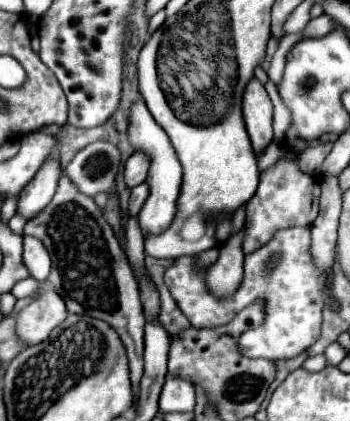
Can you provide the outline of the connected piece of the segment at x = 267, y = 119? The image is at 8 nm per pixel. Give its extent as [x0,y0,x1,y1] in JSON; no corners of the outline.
[243,79,273,155]

